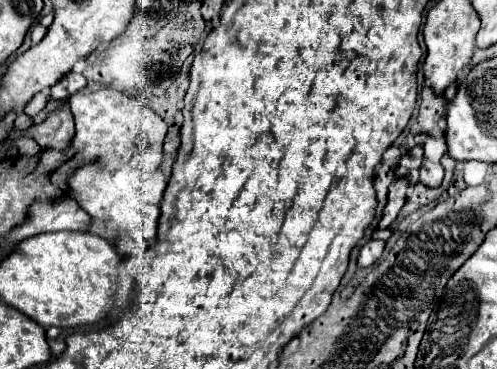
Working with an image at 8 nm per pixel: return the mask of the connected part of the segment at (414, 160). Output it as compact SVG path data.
M415 146L413 150L409 150L409 152L399 160L397 170L401 170L401 174L405 174L405 172L409 172L409 170L413 170L413 168L419 168L421 162L423 162L421 156L423 156L423 148L421 148L421 146Z

